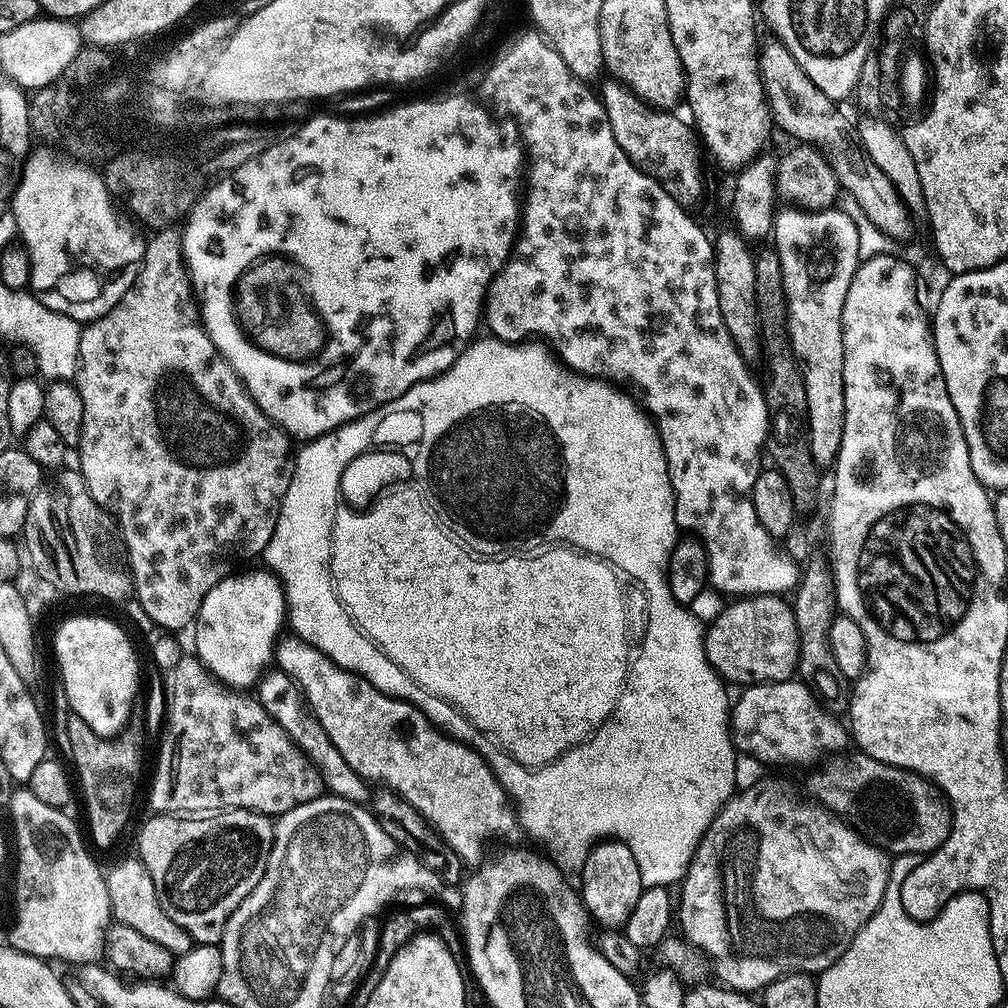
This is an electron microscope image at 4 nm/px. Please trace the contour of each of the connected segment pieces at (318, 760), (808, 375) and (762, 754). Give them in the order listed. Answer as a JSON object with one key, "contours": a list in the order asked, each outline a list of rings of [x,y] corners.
{"contours":[[[[272,671],[267,673],[269,676],[265,680],[263,677],[259,681],[260,705],[269,712],[273,720],[278,722],[278,726],[282,726],[286,730],[286,734],[296,743],[297,748],[316,765],[316,769],[320,772],[320,779],[323,780],[325,789],[331,795],[352,800],[355,804],[364,804],[370,796],[370,788],[364,785],[367,784],[365,777],[358,775],[346,762],[346,758],[342,758],[342,754],[338,754],[338,746],[334,746],[334,742],[330,742],[326,730],[322,730],[316,717],[301,703],[300,689],[296,687],[295,682],[284,672]]],[[[784,206],[775,213],[771,229],[771,235],[776,236],[774,251],[782,266],[784,311],[788,314],[797,312],[800,316],[813,316],[816,319],[816,329],[812,329],[808,324],[791,325],[791,323],[786,328],[787,347],[790,349],[791,355],[798,361],[804,377],[806,412],[828,412],[844,406],[842,306],[846,302],[850,282],[862,259],[859,256],[859,238],[853,217],[836,211],[805,212],[795,206]]],[[[793,678],[790,680],[783,680],[782,682],[774,682],[773,684],[750,684],[743,689],[744,692],[740,697],[735,697],[734,703],[730,708],[730,731],[732,733],[732,746],[736,749],[737,753],[743,754],[744,752],[748,756],[753,756],[756,760],[761,760],[764,764],[812,764],[815,765],[816,759],[819,756],[824,756],[827,752],[840,752],[845,751],[844,748],[844,736],[846,740],[846,728],[839,724],[838,721],[834,720],[832,717],[827,716],[826,713],[820,709],[820,704],[815,700],[812,695],[814,695],[813,689],[809,687],[808,684],[801,682],[799,679]]]]}

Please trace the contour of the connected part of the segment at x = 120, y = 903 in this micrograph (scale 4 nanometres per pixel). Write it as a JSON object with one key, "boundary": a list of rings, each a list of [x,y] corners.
{"boundary":[[[138,858],[132,860],[120,860],[112,869],[107,869],[108,893],[110,894],[110,906],[112,907],[112,919],[115,923],[125,924],[138,930],[150,938],[150,942],[158,942],[158,946],[166,946],[166,950],[172,952],[173,957],[184,956],[194,946],[194,941],[166,910],[158,902],[158,894],[154,890],[152,880],[148,877],[146,866]]]}

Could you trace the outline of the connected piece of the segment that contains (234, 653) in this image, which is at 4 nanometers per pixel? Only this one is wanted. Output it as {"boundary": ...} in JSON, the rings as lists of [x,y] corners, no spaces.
{"boundary":[[[267,570],[261,572],[244,572],[241,576],[229,574],[202,602],[200,612],[194,621],[196,628],[195,655],[201,664],[220,681],[221,684],[233,690],[248,690],[258,680],[256,671],[259,668],[267,669],[273,663],[274,653],[278,641],[281,639],[280,627],[285,627],[286,609],[284,606],[284,588],[280,581]]]}

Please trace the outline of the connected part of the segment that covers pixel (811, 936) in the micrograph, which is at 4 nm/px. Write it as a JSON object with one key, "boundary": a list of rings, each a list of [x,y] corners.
{"boundary":[[[756,784],[753,788],[746,789],[745,792],[737,791],[732,799],[724,803],[720,813],[710,822],[699,846],[696,847],[695,854],[692,855],[692,861],[688,863],[688,873],[684,875],[679,885],[678,928],[680,924],[681,930],[684,931],[680,931],[683,939],[691,947],[703,953],[708,960],[712,959],[710,968],[713,973],[716,971],[717,978],[715,979],[733,992],[756,994],[768,984],[786,975],[819,974],[826,971],[852,945],[852,939],[858,934],[858,930],[862,930],[862,926],[866,926],[866,922],[878,910],[884,897],[890,871],[889,857],[865,839],[855,827],[845,823],[841,817],[819,806],[808,804],[795,804],[788,797],[787,790],[779,788],[776,784]]]}

